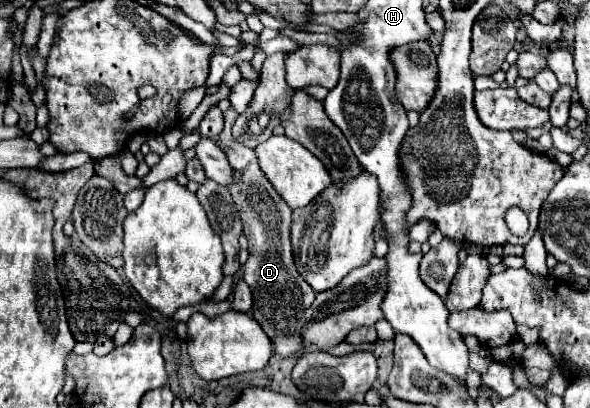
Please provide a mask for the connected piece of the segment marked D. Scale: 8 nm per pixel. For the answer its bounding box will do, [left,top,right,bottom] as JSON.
[218,108,314,357]

